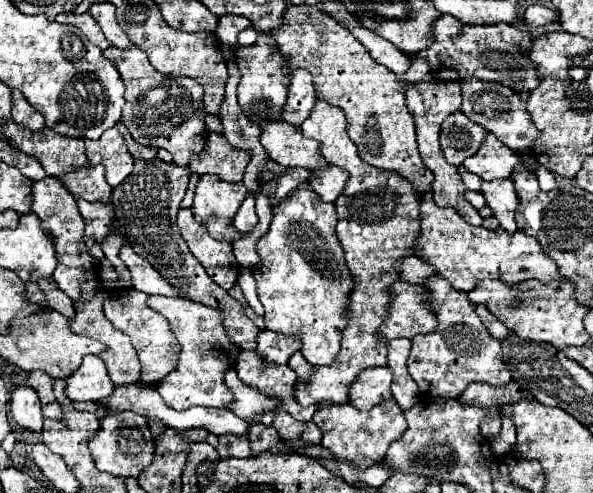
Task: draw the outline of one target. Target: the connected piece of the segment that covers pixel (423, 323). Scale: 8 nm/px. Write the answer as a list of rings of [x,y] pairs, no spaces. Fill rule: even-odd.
[[[394,283],[390,287],[392,299],[390,317],[382,323],[380,335],[386,341],[396,337],[416,337],[424,333],[432,333],[436,329],[436,313],[432,311],[432,295],[420,287],[410,283]]]

